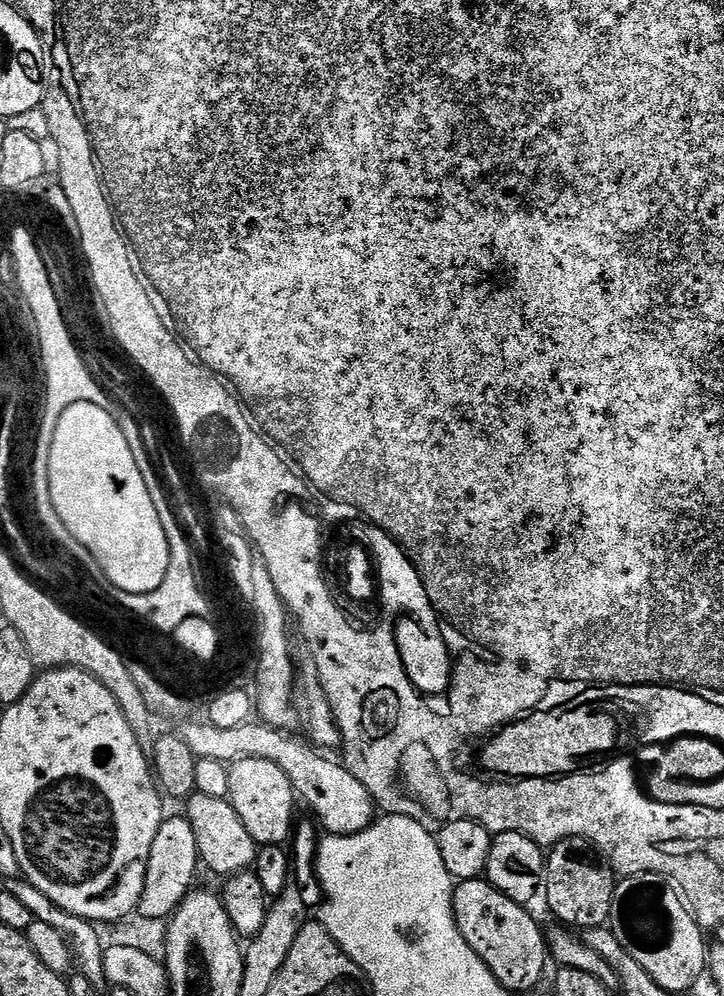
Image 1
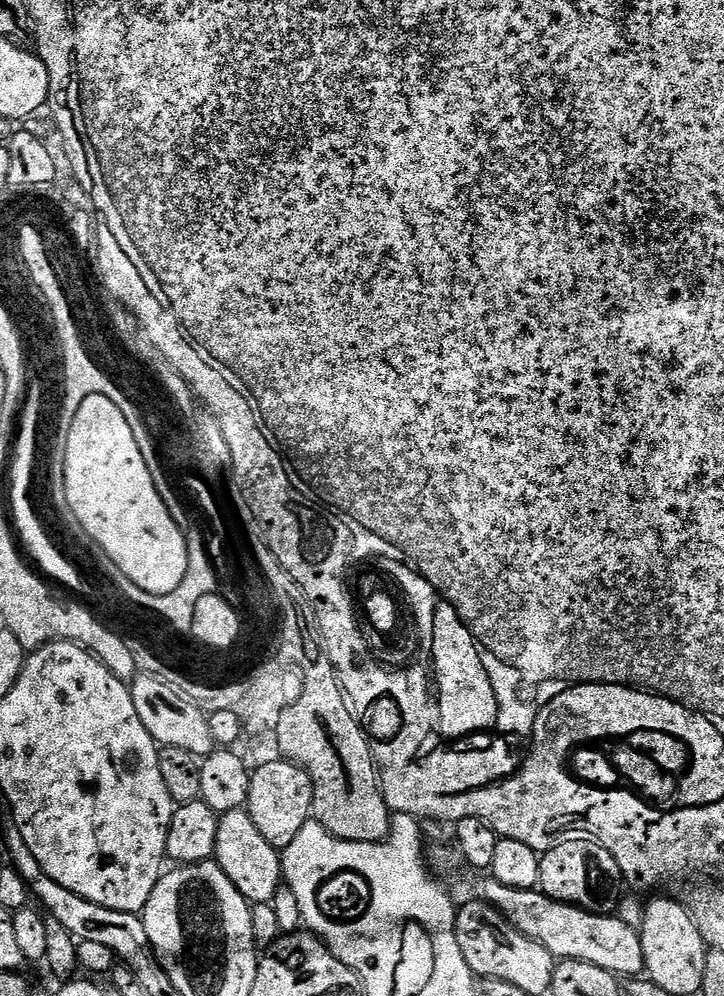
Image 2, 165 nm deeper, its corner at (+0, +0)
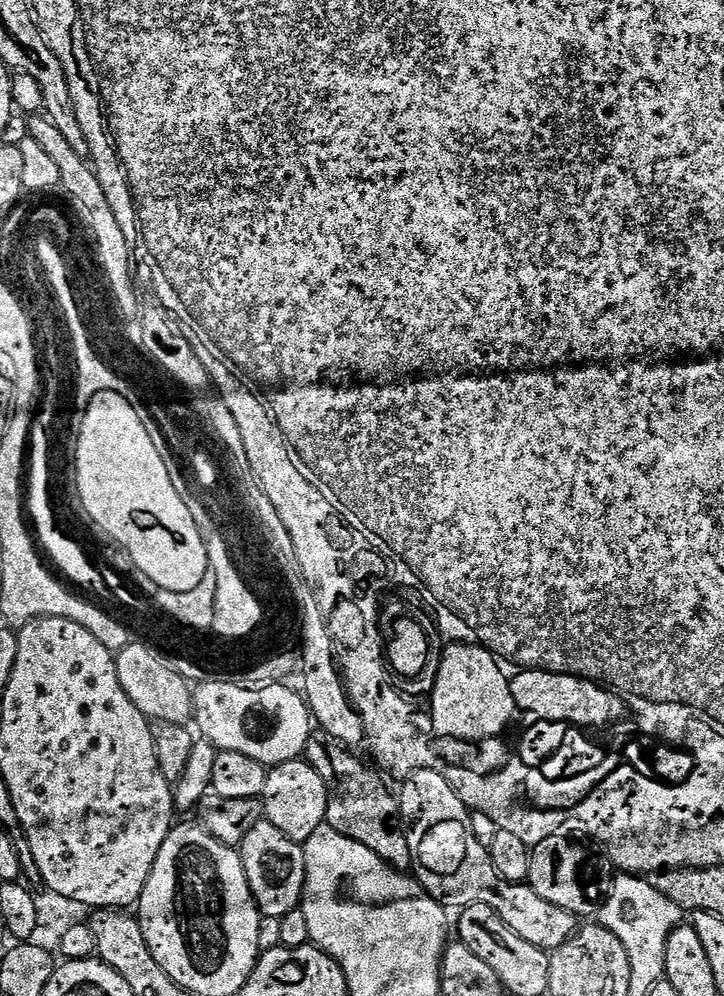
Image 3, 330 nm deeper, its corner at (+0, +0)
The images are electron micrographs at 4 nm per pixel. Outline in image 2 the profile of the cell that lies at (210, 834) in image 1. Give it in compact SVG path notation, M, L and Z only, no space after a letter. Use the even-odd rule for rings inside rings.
M235 808L232 812L223 813L219 817L220 825L216 835L216 851L214 859L228 873L236 888L252 904L267 904L276 891L282 887L284 866L281 853L258 830L252 821L252 815L244 808Z

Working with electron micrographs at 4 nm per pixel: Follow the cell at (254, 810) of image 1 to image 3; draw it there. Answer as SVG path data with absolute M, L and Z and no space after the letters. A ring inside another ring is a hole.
M307 759L291 760L269 767L266 790L262 797L264 819L269 820L274 826L278 826L278 830L282 830L282 834L286 834L286 838L303 844L310 838L310 834L314 834L314 830L325 827L328 818L328 793L328 787L322 782L318 770L314 770Z

